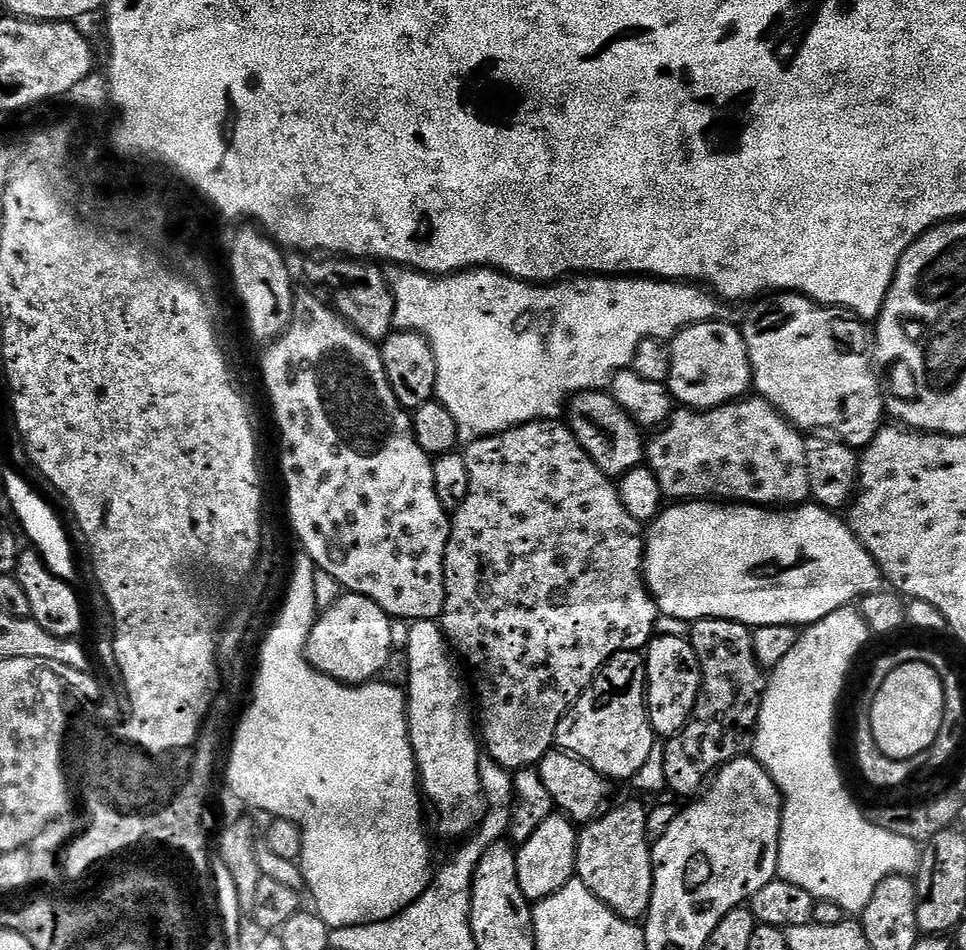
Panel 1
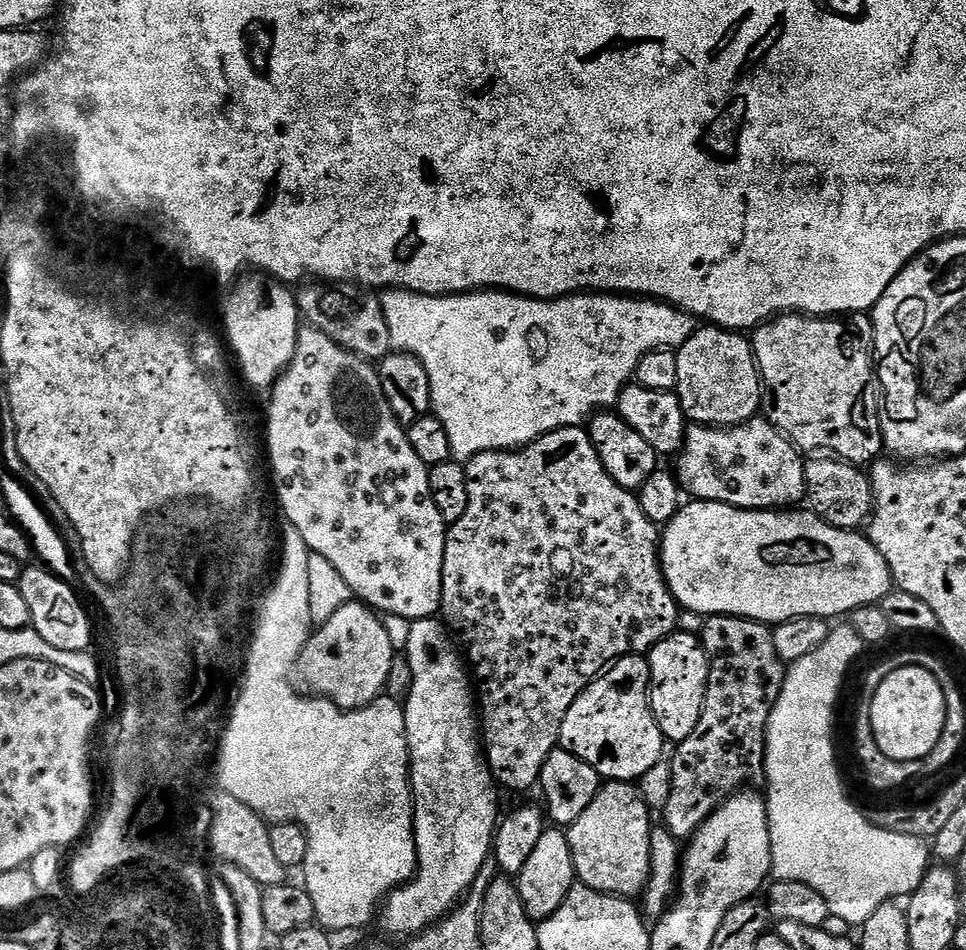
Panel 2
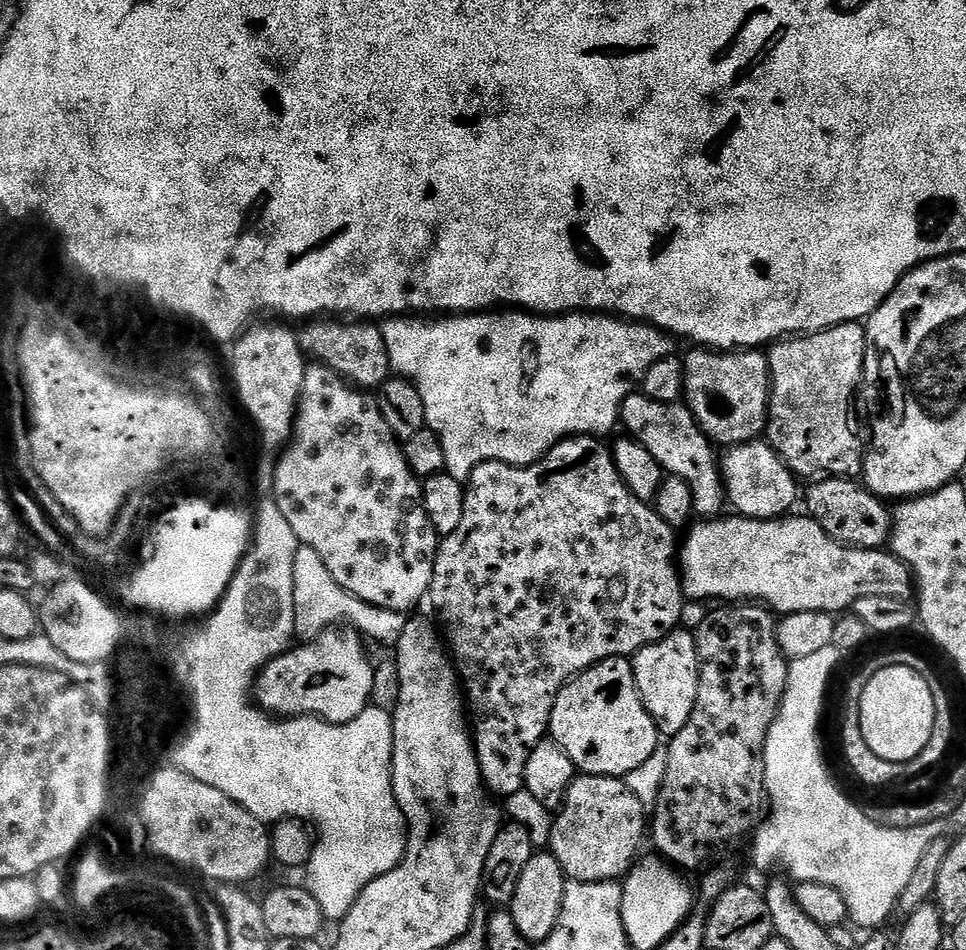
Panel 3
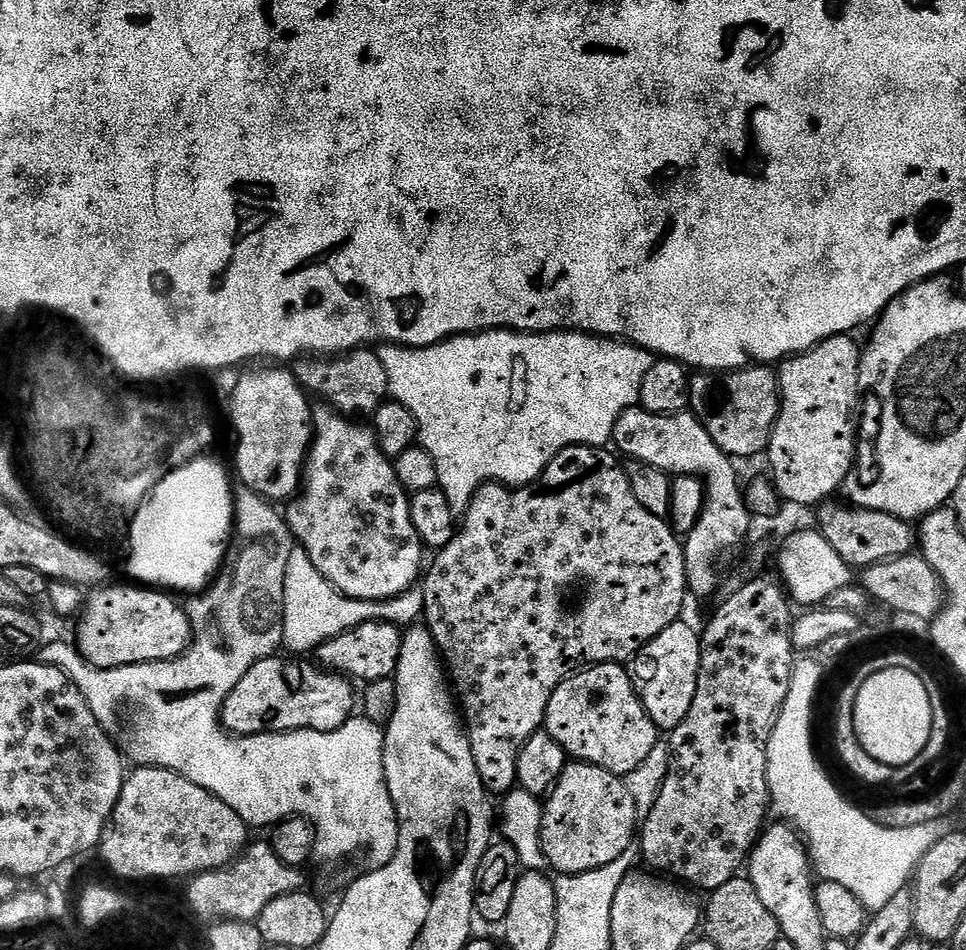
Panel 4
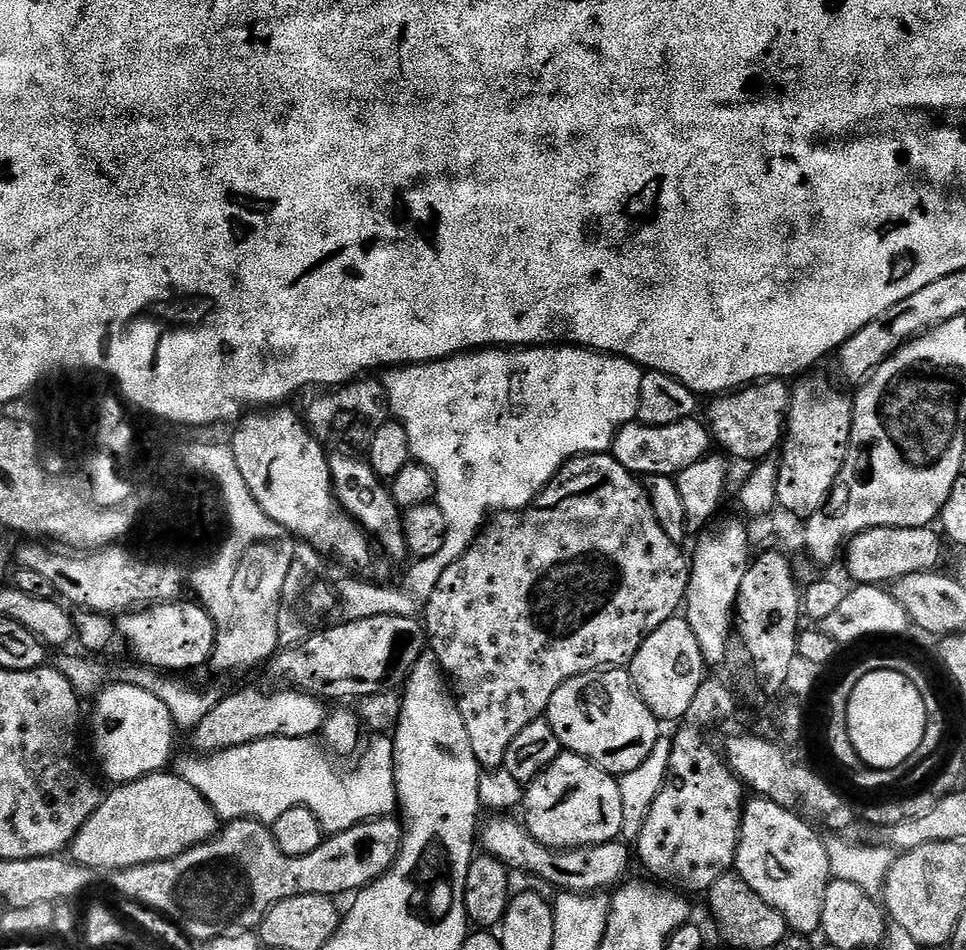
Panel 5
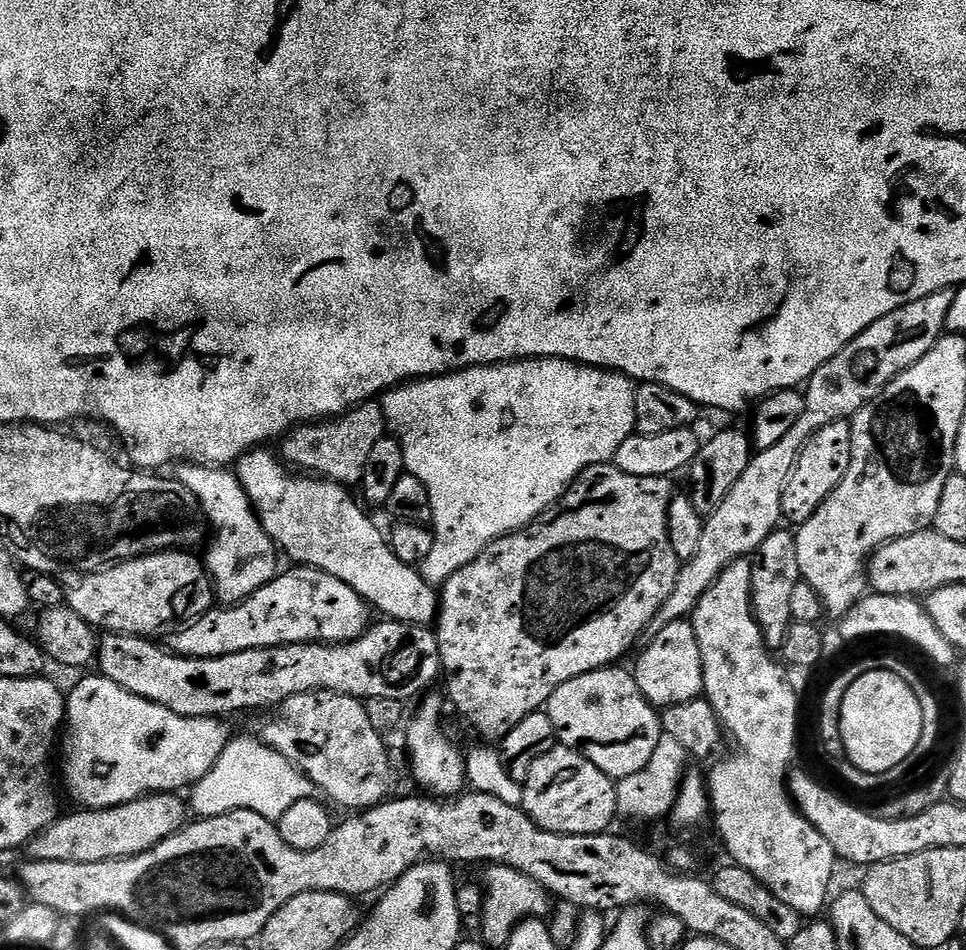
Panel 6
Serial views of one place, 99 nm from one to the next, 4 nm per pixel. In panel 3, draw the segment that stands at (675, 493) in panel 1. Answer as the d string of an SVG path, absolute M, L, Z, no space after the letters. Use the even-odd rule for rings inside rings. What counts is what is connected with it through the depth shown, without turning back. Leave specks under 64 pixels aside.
M763 439L745 444L734 444L719 457L720 477L724 479L724 491L729 505L737 513L754 520L779 520L787 517L796 504L797 477L793 476L784 460L772 445Z

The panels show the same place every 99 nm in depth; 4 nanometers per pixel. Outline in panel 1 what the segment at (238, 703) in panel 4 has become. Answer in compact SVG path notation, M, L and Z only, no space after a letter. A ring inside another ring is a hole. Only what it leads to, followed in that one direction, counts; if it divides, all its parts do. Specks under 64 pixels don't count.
M357 592L341 594L329 608L317 615L304 655L317 672L344 684L359 686L375 681L379 677L376 675L394 655L392 620L382 610L382 606L378 606L370 598L359 596Z

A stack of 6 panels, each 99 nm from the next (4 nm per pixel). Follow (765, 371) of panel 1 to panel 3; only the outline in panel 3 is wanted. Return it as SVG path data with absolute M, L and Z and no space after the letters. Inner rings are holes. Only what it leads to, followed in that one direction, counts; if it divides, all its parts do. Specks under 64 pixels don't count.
M863 323L835 324L825 332L781 338L767 349L770 395L768 398L767 443L783 458L793 476L831 478L861 475L866 444L856 437L848 421L852 395L864 379Z

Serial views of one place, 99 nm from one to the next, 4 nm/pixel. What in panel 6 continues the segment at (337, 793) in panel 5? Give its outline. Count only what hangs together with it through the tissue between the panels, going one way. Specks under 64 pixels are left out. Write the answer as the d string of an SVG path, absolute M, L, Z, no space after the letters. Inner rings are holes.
M232 738L216 759L216 767L195 784L190 795L191 811L193 808L200 818L221 816L234 810L254 810L262 818L278 822L294 802L313 799L314 789L303 772L259 739Z

